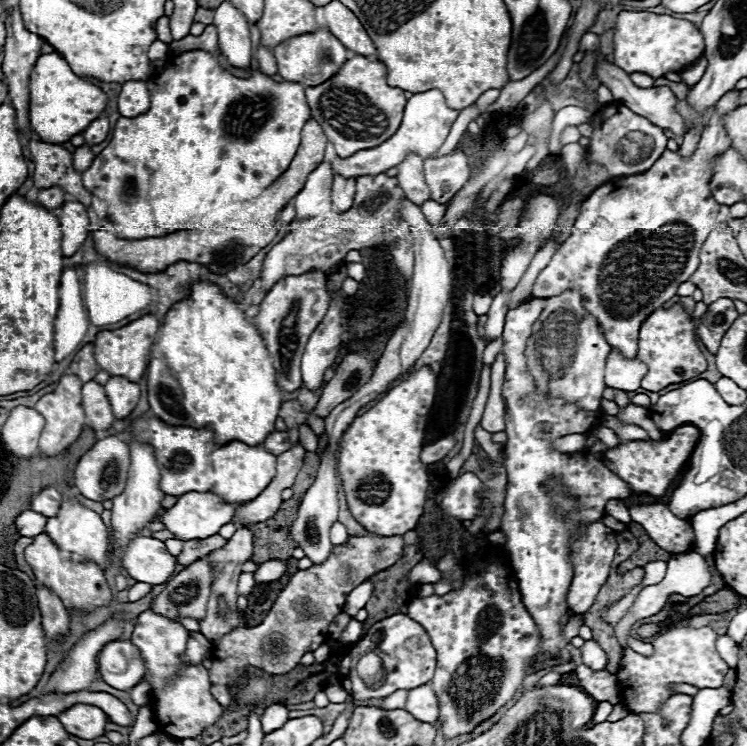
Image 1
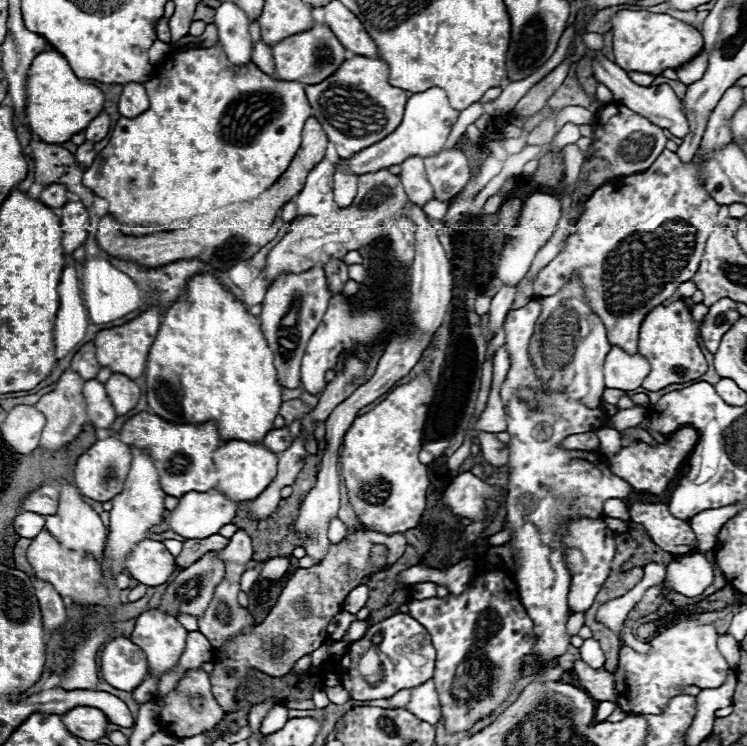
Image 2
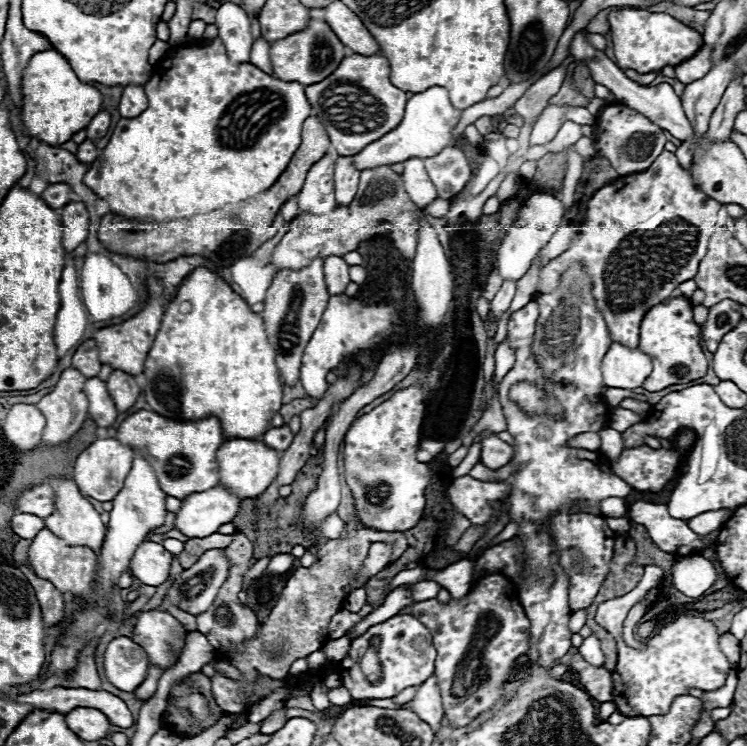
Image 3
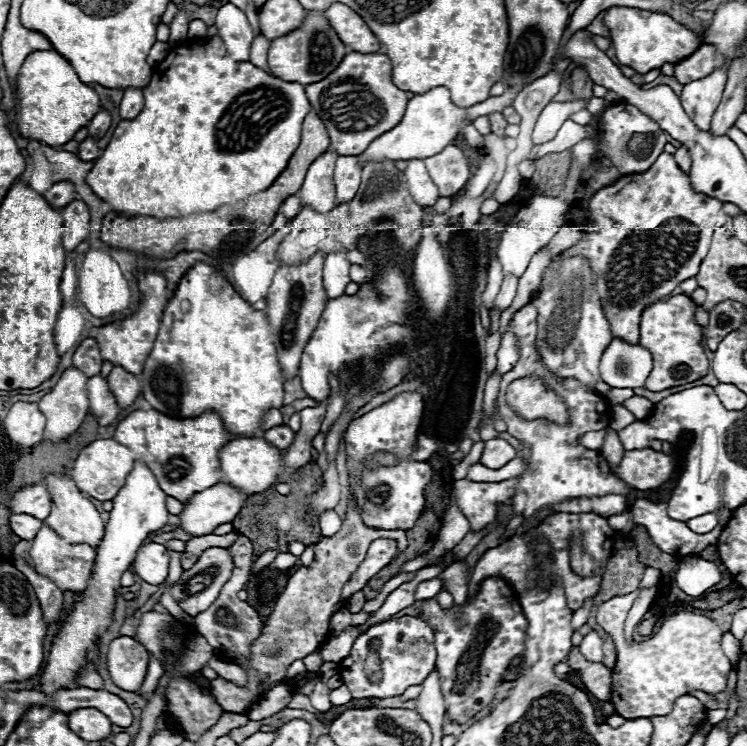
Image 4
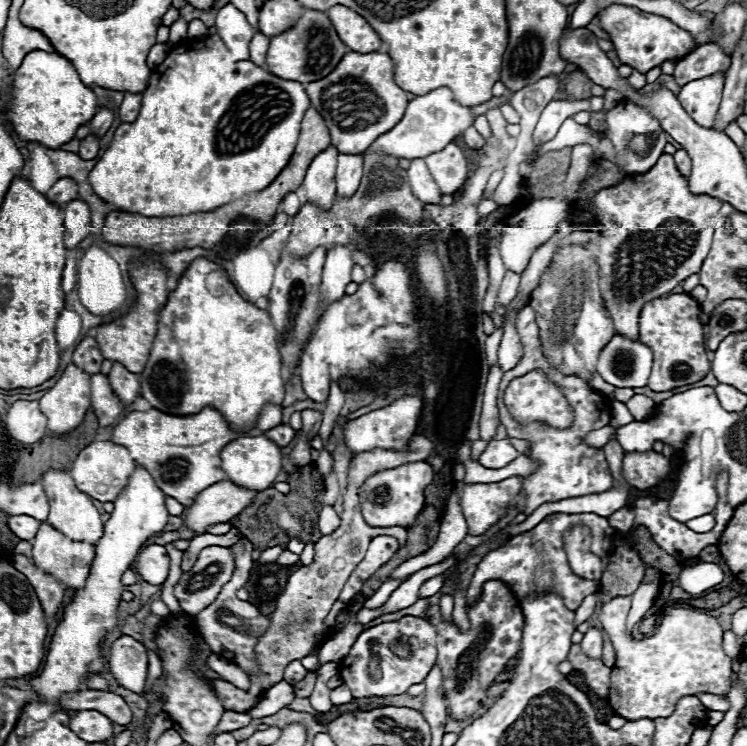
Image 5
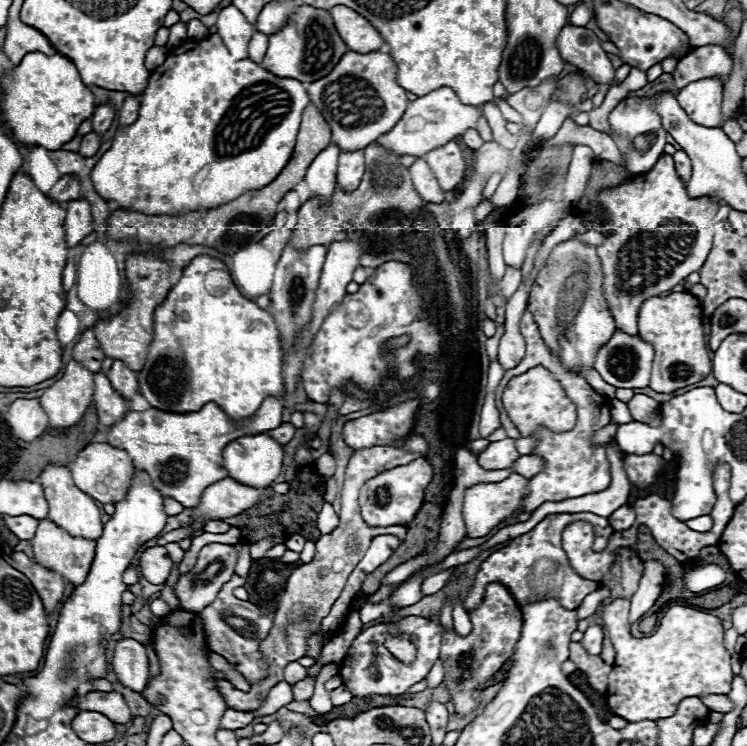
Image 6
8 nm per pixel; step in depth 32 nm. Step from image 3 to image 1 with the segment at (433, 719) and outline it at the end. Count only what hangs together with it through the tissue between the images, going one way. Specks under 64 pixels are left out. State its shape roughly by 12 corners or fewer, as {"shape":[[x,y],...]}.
{"shape":[[432,682],[408,694],[404,706],[416,720],[438,720]]}

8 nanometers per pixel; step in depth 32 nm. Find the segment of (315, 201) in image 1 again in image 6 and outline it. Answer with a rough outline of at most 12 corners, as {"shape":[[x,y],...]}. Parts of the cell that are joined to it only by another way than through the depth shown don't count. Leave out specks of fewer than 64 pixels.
{"shape":[[328,144],[310,164],[310,196],[330,200],[340,148]]}

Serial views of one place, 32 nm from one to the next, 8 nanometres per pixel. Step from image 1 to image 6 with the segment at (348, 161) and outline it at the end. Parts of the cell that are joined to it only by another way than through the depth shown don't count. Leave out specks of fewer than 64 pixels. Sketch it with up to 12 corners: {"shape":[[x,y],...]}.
{"shape":[[450,88],[410,102],[376,142],[422,156],[476,128],[482,112]]}

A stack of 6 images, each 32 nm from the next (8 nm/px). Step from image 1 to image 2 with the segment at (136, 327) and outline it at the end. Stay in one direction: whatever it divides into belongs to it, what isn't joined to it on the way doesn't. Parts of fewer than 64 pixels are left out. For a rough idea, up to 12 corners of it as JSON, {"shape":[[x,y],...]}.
{"shape":[[160,308],[96,332],[98,362],[138,378],[158,334]]}

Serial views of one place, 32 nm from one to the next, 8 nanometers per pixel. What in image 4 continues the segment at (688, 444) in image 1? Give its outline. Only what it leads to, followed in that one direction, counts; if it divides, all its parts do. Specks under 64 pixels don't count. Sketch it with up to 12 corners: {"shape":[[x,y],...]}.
{"shape":[[624,452],[618,476],[656,490],[672,476],[676,454]]}

